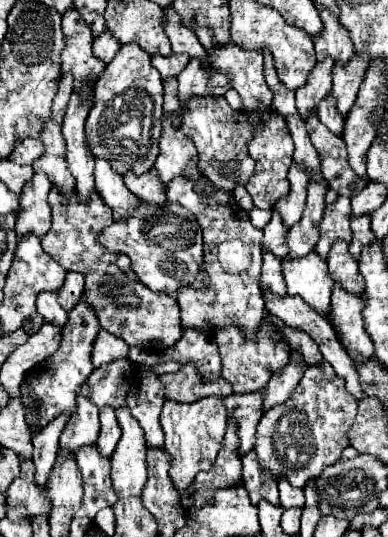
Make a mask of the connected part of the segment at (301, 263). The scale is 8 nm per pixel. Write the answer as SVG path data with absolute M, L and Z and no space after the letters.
M315 251L299 259L283 259L283 277L287 283L287 293L303 297L303 301L307 301L307 305L311 305L319 315L327 317L333 291L333 279L327 273L327 261L317 257Z

